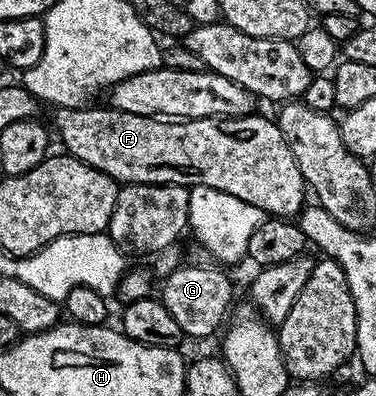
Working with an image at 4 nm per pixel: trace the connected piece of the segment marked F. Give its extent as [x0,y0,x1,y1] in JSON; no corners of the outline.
[53,106,309,220]

